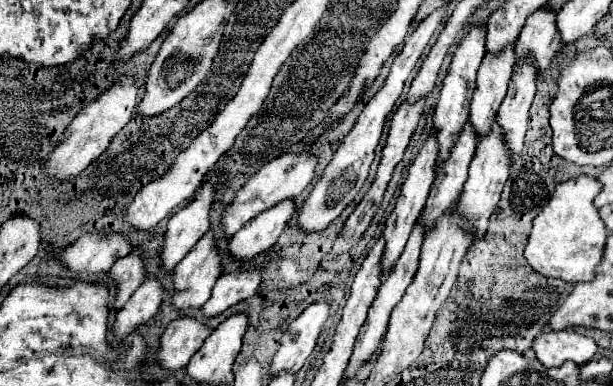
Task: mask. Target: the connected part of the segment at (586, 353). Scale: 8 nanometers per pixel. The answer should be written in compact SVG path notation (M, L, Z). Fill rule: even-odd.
M559 331L559 333L541 333L535 343L533 351L543 367L561 367L565 361L575 361L585 365L597 353L597 343L581 333L575 331Z

